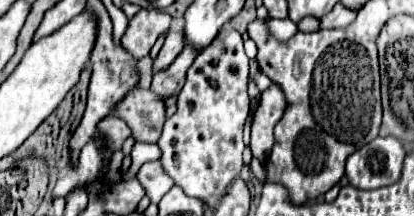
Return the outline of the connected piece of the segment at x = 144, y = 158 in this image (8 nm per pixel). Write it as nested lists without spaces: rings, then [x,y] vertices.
[[[135,142],[133,150],[131,150],[131,166],[124,173],[125,179],[131,179],[137,174],[137,170],[151,160],[157,160],[161,156],[161,150],[157,144],[147,144],[147,142]]]

